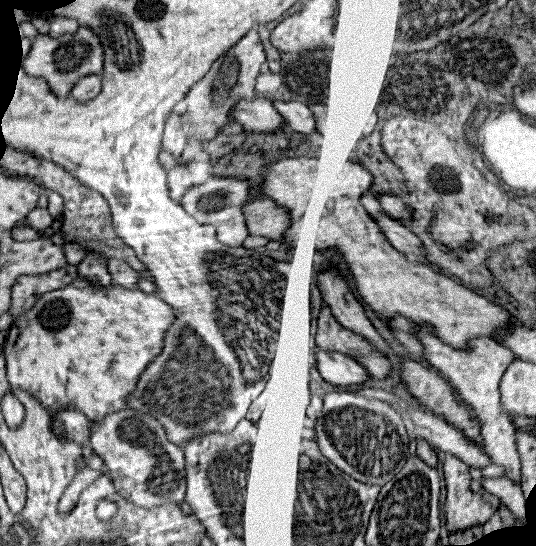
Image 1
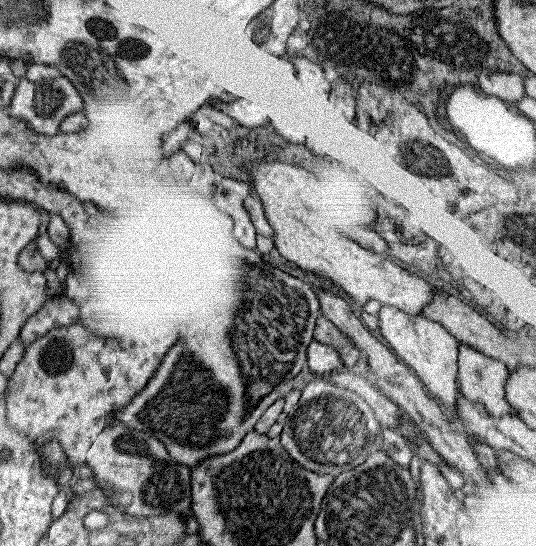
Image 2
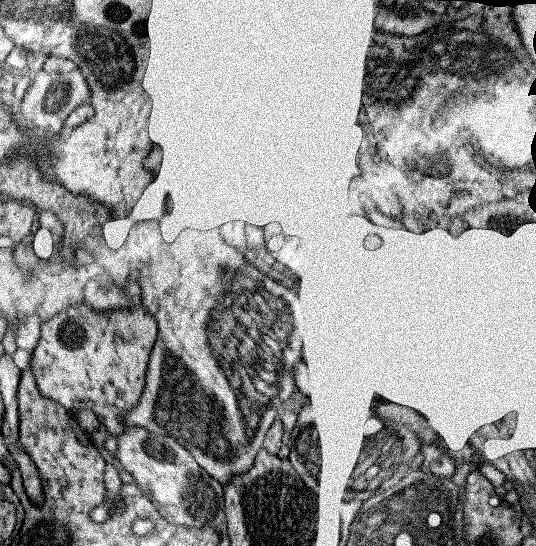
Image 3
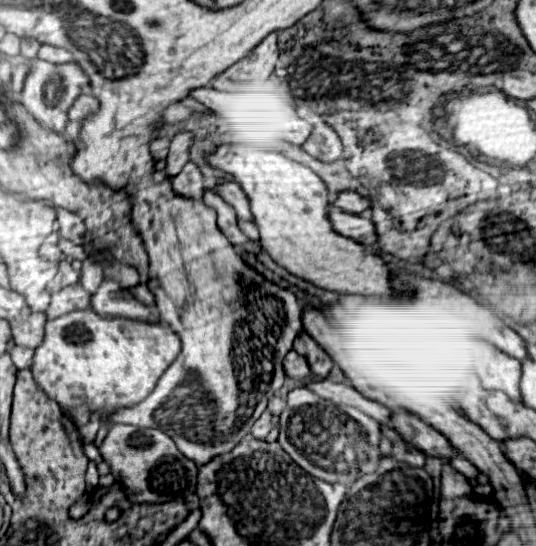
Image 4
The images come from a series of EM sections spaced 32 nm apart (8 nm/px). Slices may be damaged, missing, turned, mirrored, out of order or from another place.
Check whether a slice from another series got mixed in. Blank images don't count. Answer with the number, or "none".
none

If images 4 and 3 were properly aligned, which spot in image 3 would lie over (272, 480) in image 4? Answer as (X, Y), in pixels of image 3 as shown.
(285, 505)

